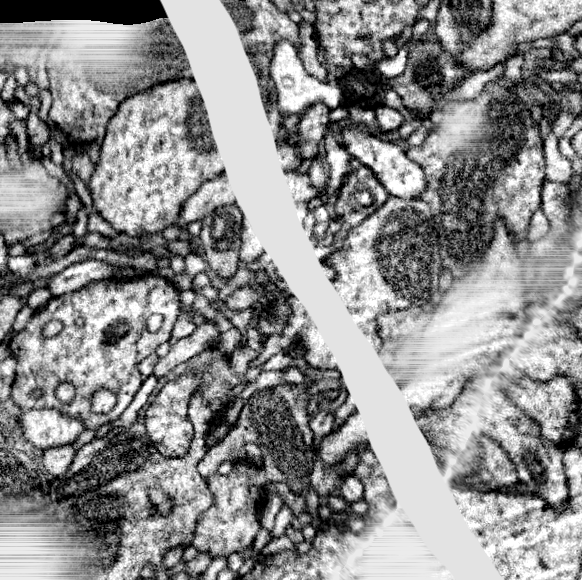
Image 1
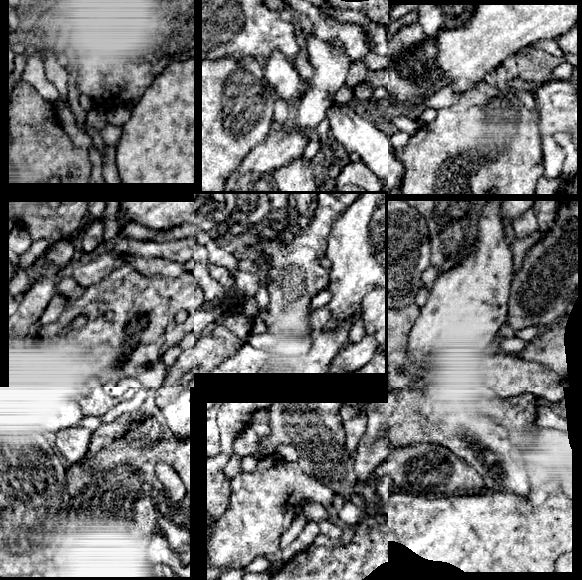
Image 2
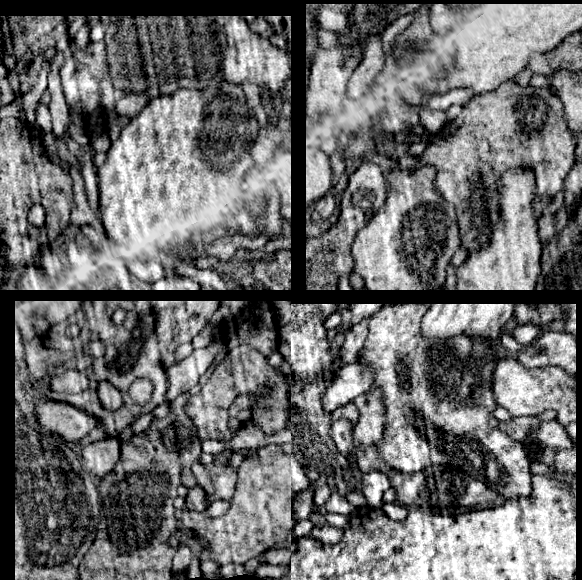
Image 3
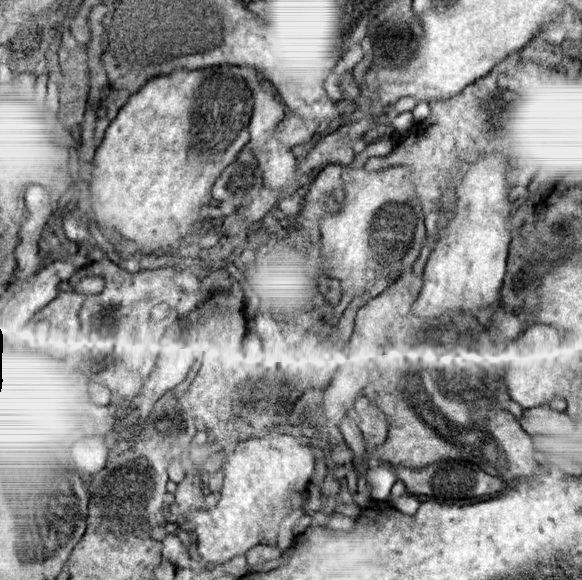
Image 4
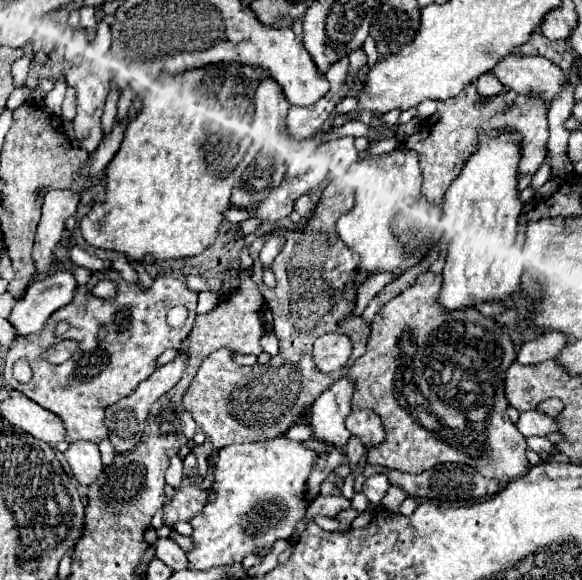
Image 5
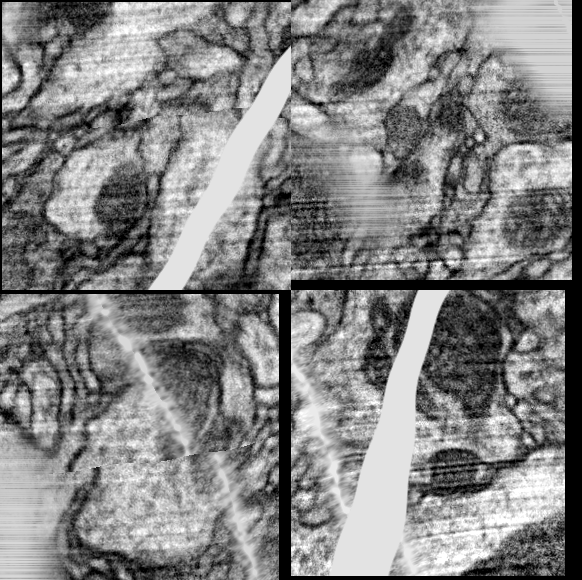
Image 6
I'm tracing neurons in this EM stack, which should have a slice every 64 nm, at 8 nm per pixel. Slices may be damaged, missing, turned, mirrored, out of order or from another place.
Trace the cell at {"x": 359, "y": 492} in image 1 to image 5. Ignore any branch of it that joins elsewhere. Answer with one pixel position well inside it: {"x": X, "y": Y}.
{"x": 375, "y": 488}

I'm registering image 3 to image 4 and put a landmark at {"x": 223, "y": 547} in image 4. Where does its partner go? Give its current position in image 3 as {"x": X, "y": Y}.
{"x": 234, "y": 552}

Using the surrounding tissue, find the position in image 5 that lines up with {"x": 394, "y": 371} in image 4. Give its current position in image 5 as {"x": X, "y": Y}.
{"x": 390, "y": 377}

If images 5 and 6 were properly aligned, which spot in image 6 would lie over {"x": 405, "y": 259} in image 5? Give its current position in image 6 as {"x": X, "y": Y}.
{"x": 108, "y": 241}

